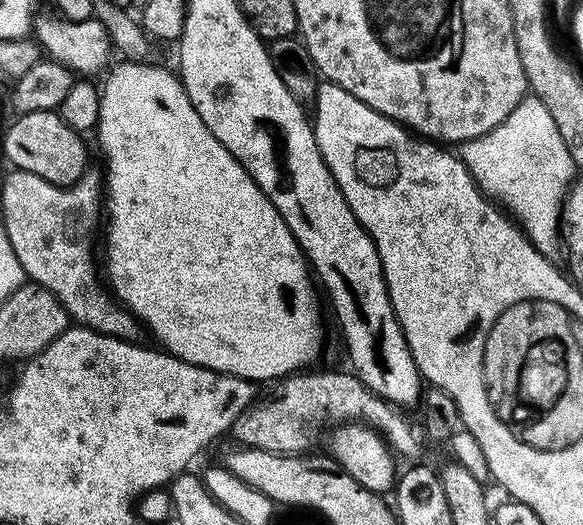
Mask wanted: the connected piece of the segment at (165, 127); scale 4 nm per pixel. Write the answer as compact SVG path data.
M157 62L120 63L117 65L114 63L108 69L110 72L105 80L105 88L103 84L100 89L101 106L99 122L95 129L97 144L101 147L102 158L105 159L104 171L107 173L107 223L103 228L103 236L105 232L103 272L104 275L105 272L109 275L107 284L112 295L138 317L144 327L146 324L153 331L154 338L158 340L156 343L164 351L189 364L210 368L212 372L228 372L231 376L240 376L254 382L269 380L272 376L284 378L294 372L308 369L312 365L309 363L321 352L321 308L317 305L318 289L311 279L311 269L287 222L283 222L279 210L275 210L275 206L265 197L261 187L247 174L243 165L216 140L211 130L207 130L203 118L199 118L195 106L191 106L191 98L187 98L184 86L174 73L172 76L167 69L160 68L160 63Z

